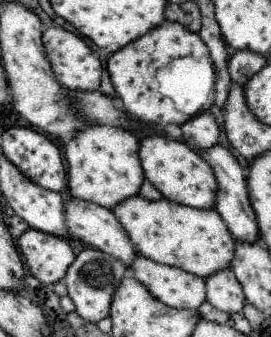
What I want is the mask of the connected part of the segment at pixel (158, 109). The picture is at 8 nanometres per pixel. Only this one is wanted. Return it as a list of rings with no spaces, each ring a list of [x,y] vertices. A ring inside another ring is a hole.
[[[167,20],[163,26],[153,28],[149,34],[137,38],[135,42],[131,42],[125,48],[111,54],[107,62],[107,71],[109,71],[111,84],[113,84],[115,94],[117,94],[116,100],[123,107],[123,110],[133,120],[151,126],[151,129],[163,130],[169,124],[181,127],[185,122],[189,122],[190,117],[179,112],[173,105],[173,100],[159,93],[159,86],[156,83],[157,70],[187,56],[193,56],[197,60],[199,58],[210,60],[209,50],[197,33],[189,32],[179,22]]]

